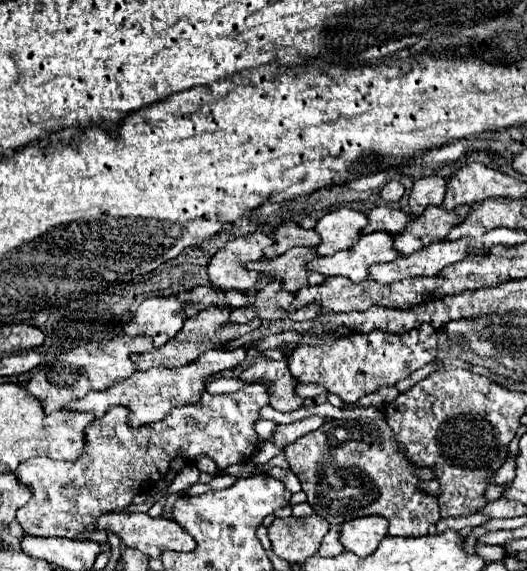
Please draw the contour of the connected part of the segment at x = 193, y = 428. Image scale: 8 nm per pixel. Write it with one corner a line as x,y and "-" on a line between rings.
249,383
229,395
203,393
197,405
173,409
165,421
143,427
129,427
129,409
112,406
101,419
87,429
89,453
75,463
38,456
17,467
17,477
33,491
31,501
17,511
17,521
27,535
75,539
77,533
95,524
97,517
131,503
133,495
145,493
159,477
165,477
171,461
181,457
189,463
197,457
211,457
219,469
245,463
255,455
259,437
255,423
261,419
259,409
269,405
269,393
261,383

